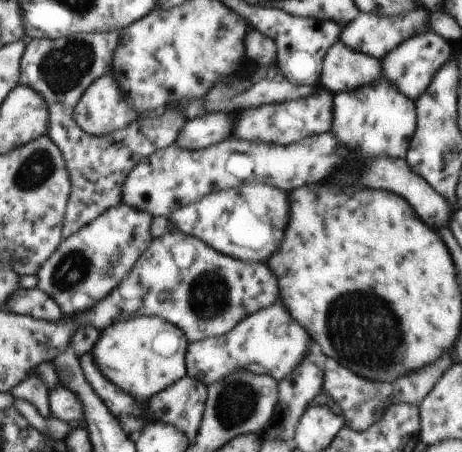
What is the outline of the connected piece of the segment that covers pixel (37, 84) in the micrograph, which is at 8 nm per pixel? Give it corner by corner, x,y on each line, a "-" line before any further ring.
79,32
64,38
26,39
26,48
20,59
20,84
34,89
48,107
48,134
62,151
66,168
70,177
70,196
66,207
62,236
76,234
81,228
89,225
108,209
114,208
122,201
121,190
128,173
142,160
153,155
157,150
176,143
178,135
188,119
178,110
174,103
167,104
157,112
155,117
139,117
126,128
116,129
104,136
94,136
84,132
74,120
75,104
81,99
83,92
95,79
112,71
112,53
118,47
120,33
115,32

